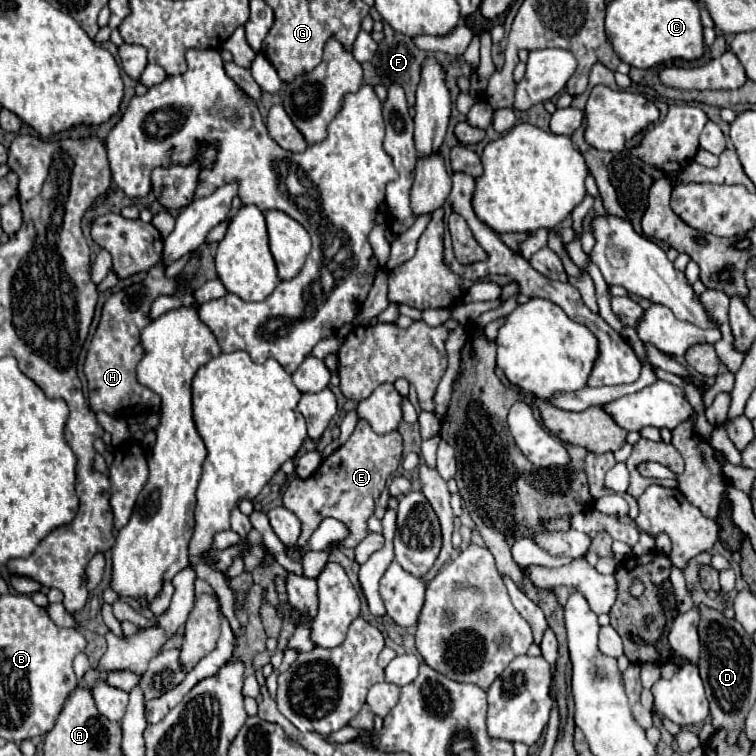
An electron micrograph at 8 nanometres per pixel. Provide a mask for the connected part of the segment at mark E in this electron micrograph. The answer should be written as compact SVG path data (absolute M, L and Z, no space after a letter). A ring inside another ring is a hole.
M359 419L349 441L343 447L339 447L331 457L327 457L313 477L309 479L295 477L283 495L283 505L297 515L303 527L297 545L303 547L311 533L317 529L317 525L325 517L333 517L343 521L351 529L351 537L347 537L343 545L357 547L361 539L367 535L367 519L375 511L375 499L385 489L387 477L401 463L401 453L403 441L399 433L377 435L373 433L367 421Z

